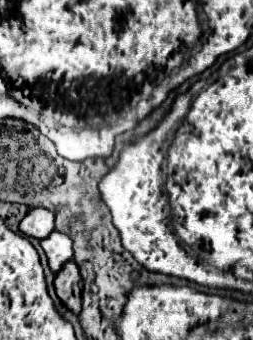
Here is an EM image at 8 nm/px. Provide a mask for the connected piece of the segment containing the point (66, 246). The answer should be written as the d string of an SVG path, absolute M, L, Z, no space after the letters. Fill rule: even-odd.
M53 230L47 240L41 240L41 248L47 254L49 268L53 270L53 274L57 274L63 268L63 264L67 264L73 258L71 238L67 234L57 232L57 230Z

